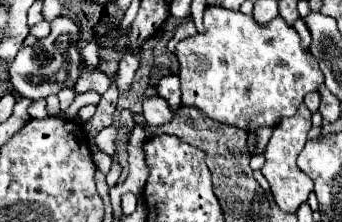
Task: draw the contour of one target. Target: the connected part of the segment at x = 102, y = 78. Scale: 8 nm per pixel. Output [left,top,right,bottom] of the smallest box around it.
[73,68,109,94]

